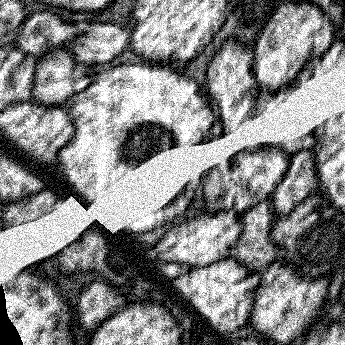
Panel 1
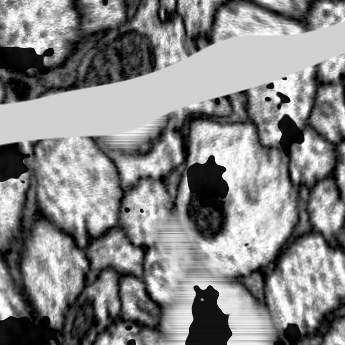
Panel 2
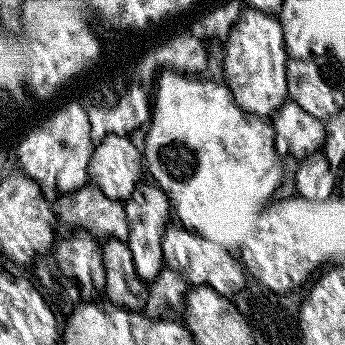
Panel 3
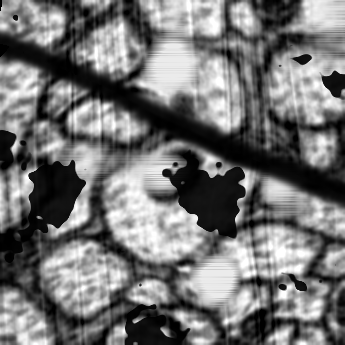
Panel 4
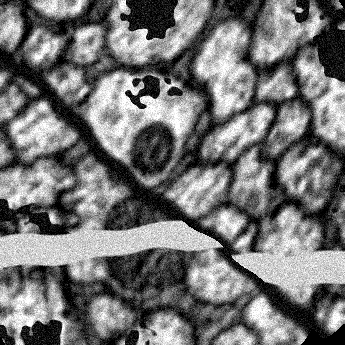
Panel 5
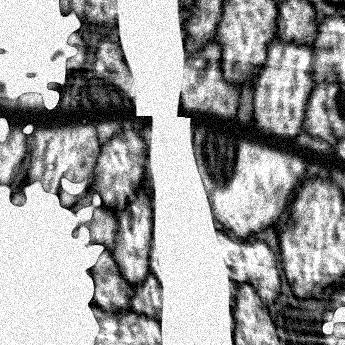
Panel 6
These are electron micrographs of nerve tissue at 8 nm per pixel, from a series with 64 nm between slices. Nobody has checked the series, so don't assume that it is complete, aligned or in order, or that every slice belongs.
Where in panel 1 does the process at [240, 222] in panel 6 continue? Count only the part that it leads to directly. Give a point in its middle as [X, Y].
[140, 114]

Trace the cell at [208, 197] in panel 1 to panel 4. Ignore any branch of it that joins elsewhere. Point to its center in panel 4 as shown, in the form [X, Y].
[117, 117]

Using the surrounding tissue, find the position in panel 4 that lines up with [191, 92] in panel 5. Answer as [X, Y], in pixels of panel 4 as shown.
[105, 201]

